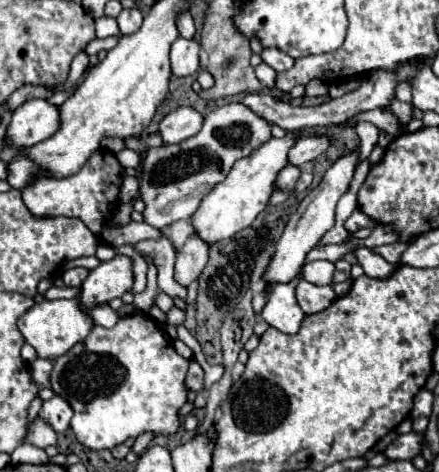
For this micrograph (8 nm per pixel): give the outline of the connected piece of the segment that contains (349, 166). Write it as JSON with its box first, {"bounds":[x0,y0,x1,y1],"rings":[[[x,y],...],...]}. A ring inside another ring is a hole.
{"bounds":[263,152,359,286],"rings":[[[353,152],[353,154],[349,154],[349,156],[339,158],[339,160],[325,172],[321,184],[319,184],[315,190],[311,190],[311,192],[303,198],[303,202],[299,204],[297,212],[291,216],[291,220],[289,220],[289,224],[287,224],[283,236],[279,238],[279,242],[277,242],[277,246],[275,246],[275,254],[273,254],[269,266],[267,266],[265,274],[263,274],[265,280],[267,280],[267,284],[275,286],[275,284],[287,284],[287,282],[295,280],[297,274],[301,272],[301,266],[305,264],[307,252],[319,244],[319,240],[323,238],[323,234],[325,234],[327,230],[333,228],[333,224],[335,224],[335,206],[337,206],[339,198],[345,194],[345,190],[347,190],[351,178],[353,178],[353,174],[355,174],[355,168],[357,168],[357,154],[359,154],[359,152]]]}

